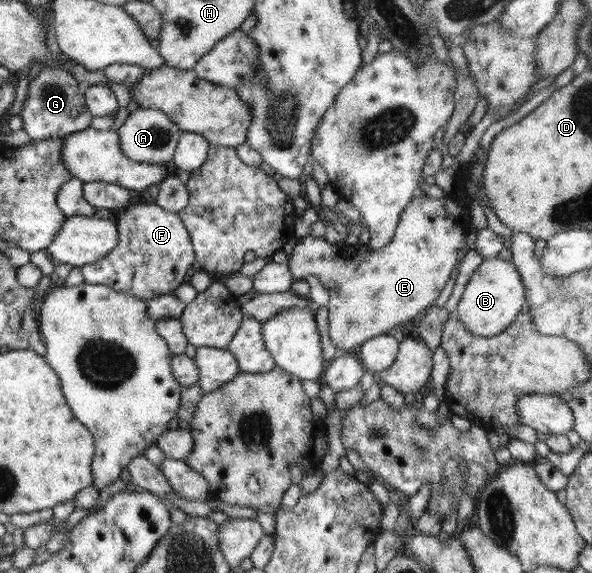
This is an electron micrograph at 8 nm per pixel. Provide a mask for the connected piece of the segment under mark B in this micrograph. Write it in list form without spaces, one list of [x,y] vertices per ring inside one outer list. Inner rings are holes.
[[[494,257],[484,259],[476,272],[470,276],[458,302],[458,312],[455,316],[470,332],[481,337],[492,337],[504,332],[520,311],[527,307],[526,285],[517,267],[511,260]]]

